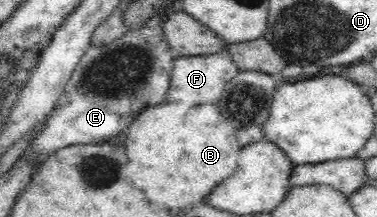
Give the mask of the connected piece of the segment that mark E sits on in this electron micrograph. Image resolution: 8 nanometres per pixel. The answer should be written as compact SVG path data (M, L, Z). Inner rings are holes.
M160 23L128 28L124 36L116 38L114 42L110 42L106 46L89 47L65 84L61 101L55 104L55 108L44 122L44 127L35 135L25 153L19 158L34 160L36 154L48 156L65 146L105 143L110 141L108 138L117 138L124 134L128 126L136 120L140 110L164 102L169 89L175 57L163 39L158 40L156 44L154 42L150 44L150 38L154 36L154 33L161 37L164 36Z

